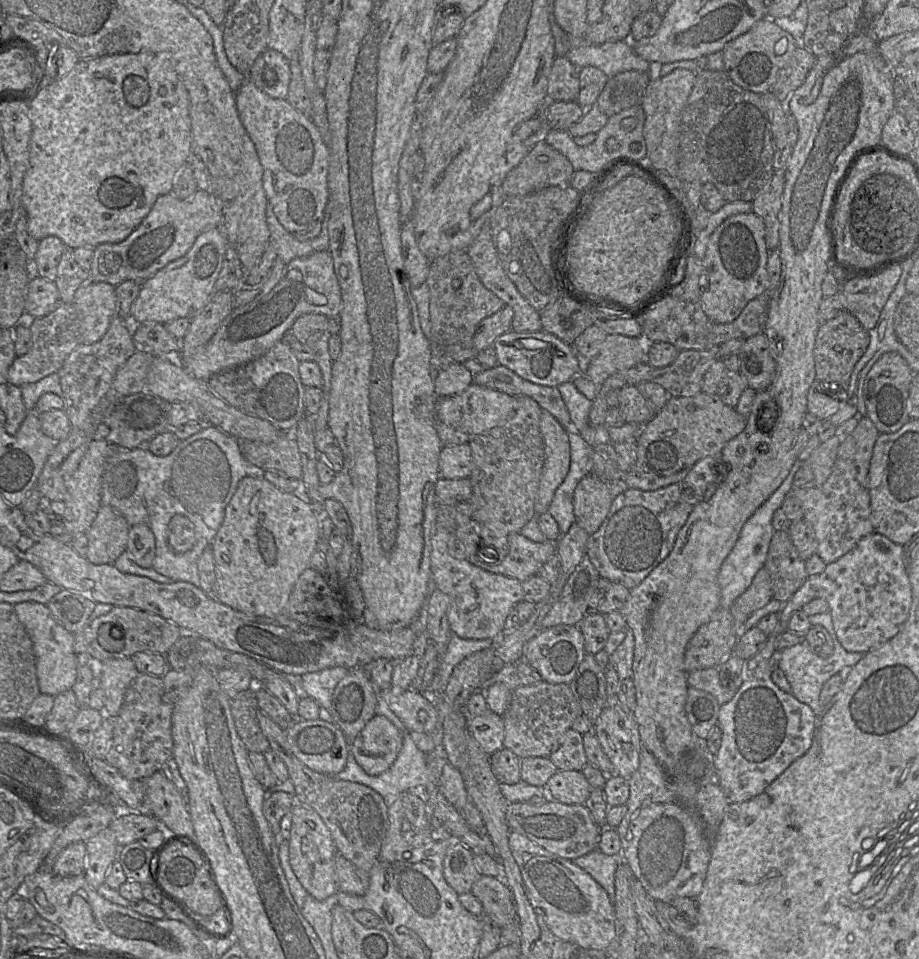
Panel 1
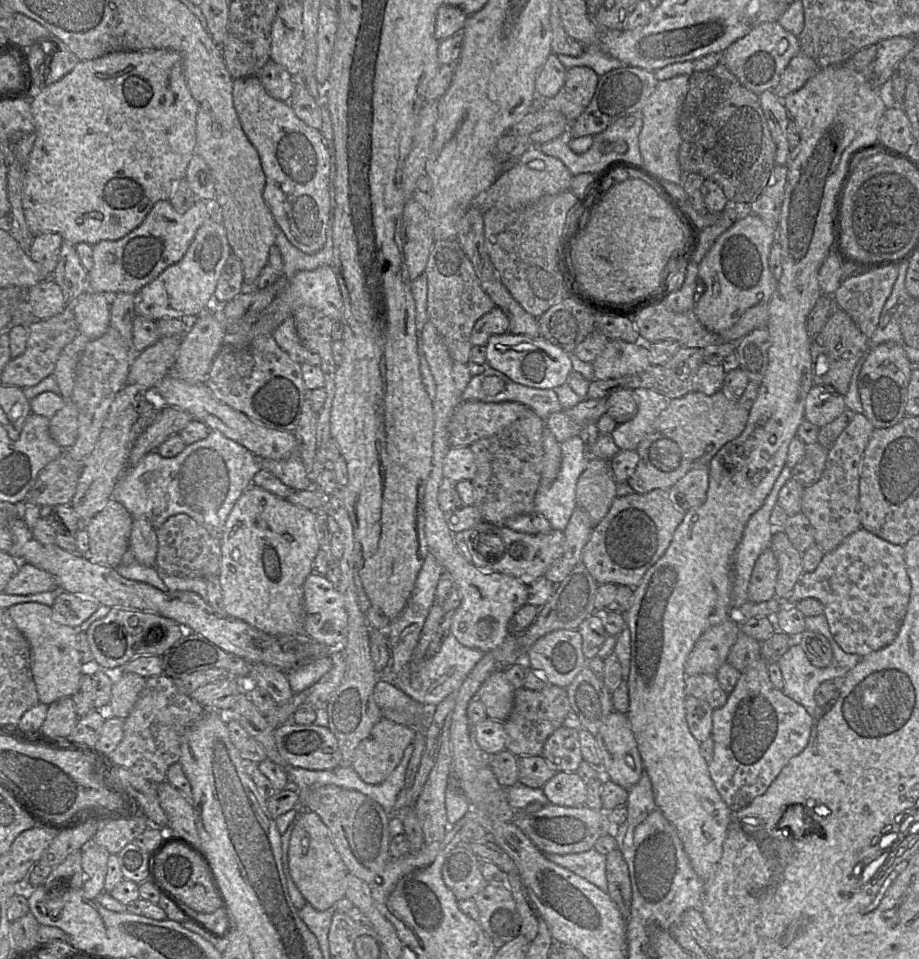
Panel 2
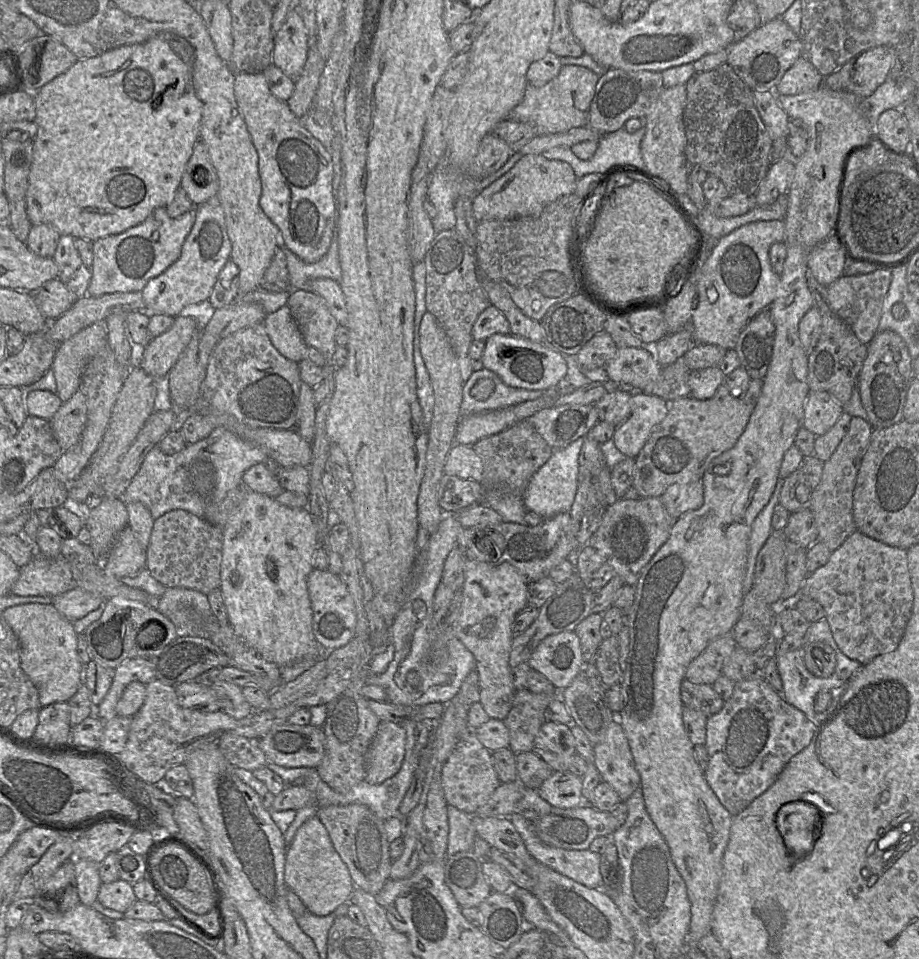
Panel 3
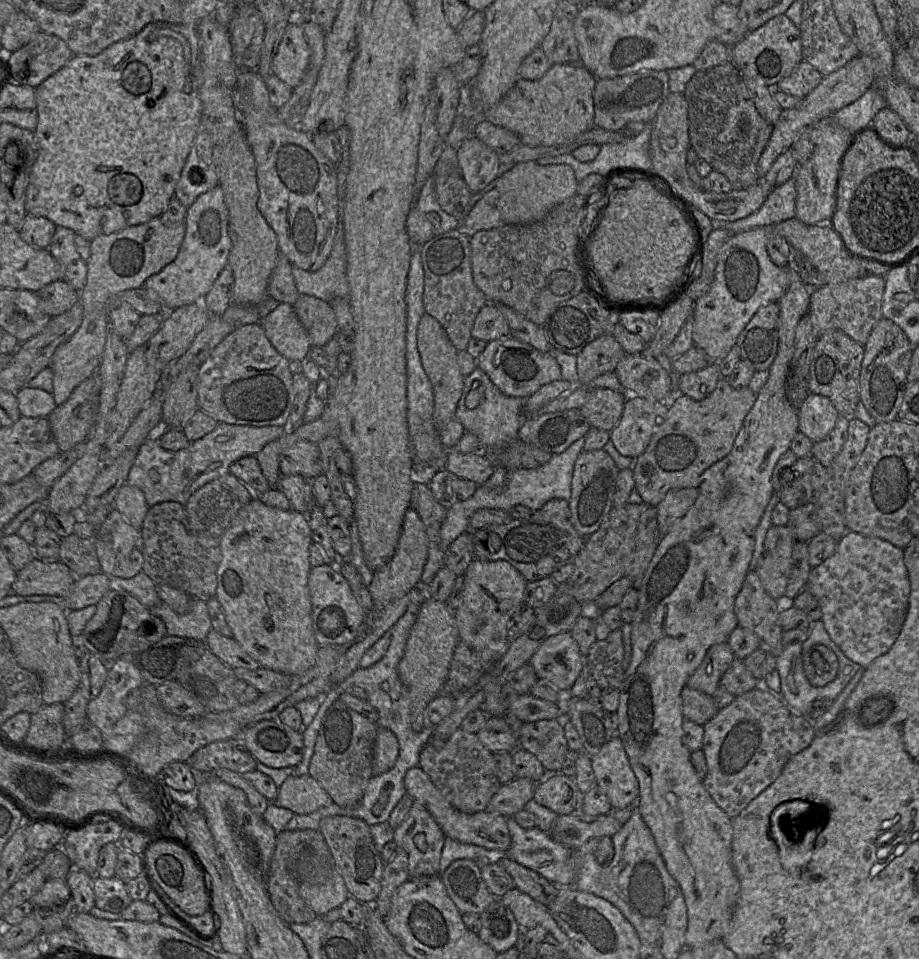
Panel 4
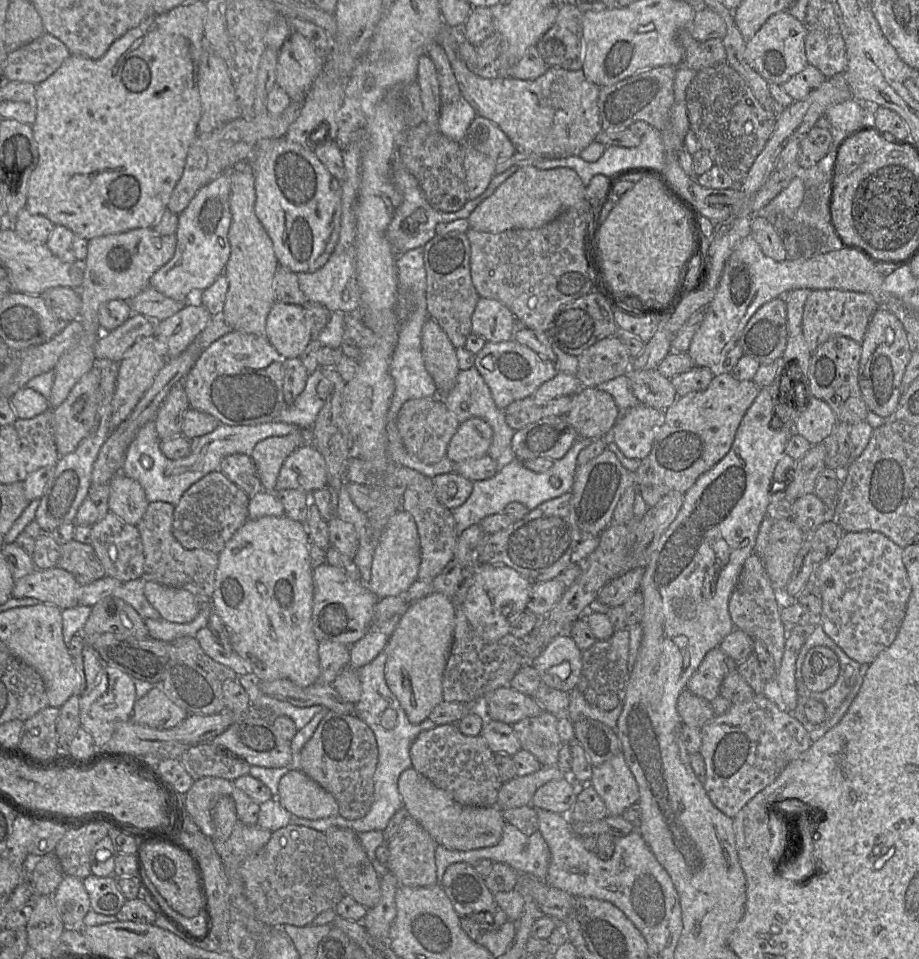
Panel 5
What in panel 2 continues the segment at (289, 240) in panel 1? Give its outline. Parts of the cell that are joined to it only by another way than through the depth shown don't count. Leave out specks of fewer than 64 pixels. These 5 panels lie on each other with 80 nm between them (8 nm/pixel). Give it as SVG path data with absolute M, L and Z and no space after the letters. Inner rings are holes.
M332 210L323 248L315 254L306 254L294 247L276 224L275 245L279 248L283 260L283 276L288 283L298 272L312 271L333 264L333 238L331 229Z

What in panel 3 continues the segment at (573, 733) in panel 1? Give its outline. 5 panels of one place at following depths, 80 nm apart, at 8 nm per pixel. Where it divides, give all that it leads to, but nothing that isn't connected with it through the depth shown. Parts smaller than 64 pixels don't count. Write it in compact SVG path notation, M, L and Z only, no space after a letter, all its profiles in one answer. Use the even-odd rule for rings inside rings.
M553 721L545 722L534 739L532 752L545 761L554 772L568 771L571 758L576 754L575 739L570 728Z

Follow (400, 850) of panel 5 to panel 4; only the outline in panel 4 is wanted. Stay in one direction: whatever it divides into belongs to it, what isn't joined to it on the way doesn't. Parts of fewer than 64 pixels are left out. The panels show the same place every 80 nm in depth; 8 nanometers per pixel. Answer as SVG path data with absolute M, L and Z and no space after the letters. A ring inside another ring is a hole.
M414 802L407 817L395 829L393 842L408 854L410 879L437 875L445 834L420 803Z

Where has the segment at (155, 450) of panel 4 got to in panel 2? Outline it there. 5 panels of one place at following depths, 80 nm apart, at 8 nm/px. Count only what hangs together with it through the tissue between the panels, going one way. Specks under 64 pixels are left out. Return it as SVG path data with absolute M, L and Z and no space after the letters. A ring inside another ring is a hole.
M218 430L190 445L172 458L162 457L156 450L147 453L137 465L127 467L118 479L112 498L121 503L133 518L144 518L157 530L169 517L187 514L211 535L221 539L226 520L241 494L252 485L254 475L262 469L261 459L247 448L227 438Z

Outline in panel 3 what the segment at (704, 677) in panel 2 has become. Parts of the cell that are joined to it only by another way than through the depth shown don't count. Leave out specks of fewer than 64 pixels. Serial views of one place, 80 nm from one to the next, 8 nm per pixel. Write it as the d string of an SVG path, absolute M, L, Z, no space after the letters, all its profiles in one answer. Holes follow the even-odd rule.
M686 678L681 685L681 699L684 707L701 711L707 717L718 713L725 703L712 685L694 684Z

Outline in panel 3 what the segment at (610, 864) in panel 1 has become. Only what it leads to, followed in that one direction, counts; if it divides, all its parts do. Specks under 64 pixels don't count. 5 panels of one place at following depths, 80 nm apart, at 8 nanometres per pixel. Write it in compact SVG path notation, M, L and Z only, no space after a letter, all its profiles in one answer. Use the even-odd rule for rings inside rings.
M514 812L509 820L521 836L527 851L539 862L572 880L594 889L603 889L600 854L590 850L567 850L545 844L536 835L533 822Z

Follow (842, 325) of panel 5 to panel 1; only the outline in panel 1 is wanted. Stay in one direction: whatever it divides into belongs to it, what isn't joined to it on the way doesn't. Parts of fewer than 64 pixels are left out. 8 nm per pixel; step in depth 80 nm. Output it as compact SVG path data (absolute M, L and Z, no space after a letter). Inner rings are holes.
M898 264L873 278L848 280L842 287L845 310L855 316L867 331L875 327L900 279L902 265Z

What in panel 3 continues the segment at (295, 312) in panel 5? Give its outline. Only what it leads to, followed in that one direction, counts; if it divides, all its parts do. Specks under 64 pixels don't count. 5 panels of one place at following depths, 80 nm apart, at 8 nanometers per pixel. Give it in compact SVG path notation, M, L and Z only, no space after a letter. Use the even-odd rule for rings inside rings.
M287 305L266 315L263 325L271 343L282 356L298 364L306 359L308 346Z

